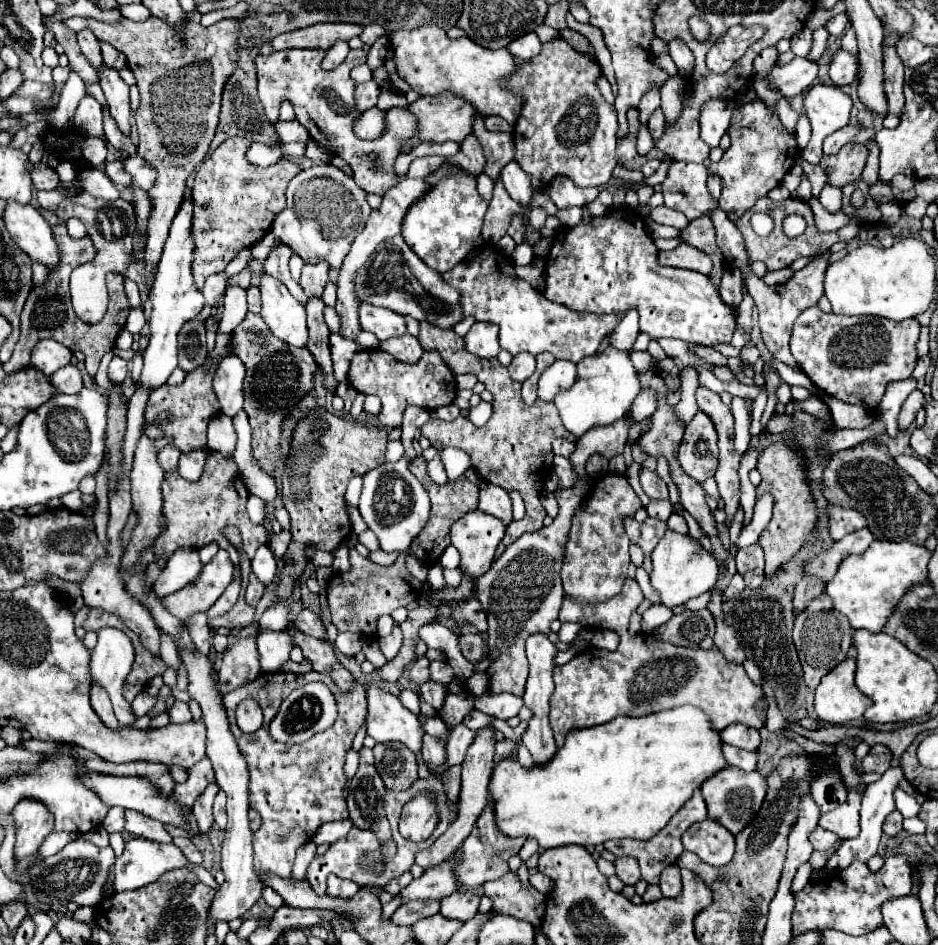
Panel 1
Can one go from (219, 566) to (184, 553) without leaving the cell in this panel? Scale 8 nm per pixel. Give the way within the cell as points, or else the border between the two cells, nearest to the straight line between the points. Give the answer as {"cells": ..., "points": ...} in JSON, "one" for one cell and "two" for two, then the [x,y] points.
{"cells":"two","points":[[161,598],[167,597],[170,593],[175,593],[195,582],[200,576],[203,566]]}

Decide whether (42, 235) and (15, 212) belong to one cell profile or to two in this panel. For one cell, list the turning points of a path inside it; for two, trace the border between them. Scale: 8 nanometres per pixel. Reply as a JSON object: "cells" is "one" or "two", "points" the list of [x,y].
{"cells":"one","points":[[32,219]]}

